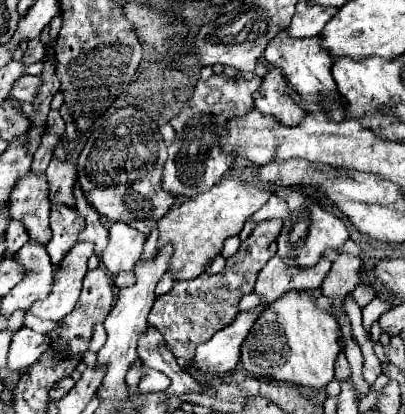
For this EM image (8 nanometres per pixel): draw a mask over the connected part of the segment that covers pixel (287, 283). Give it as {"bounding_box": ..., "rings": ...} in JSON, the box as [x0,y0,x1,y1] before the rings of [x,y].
{"bounding_box":[253,255,331,303],"rings":[[[275,255],[261,269],[253,293],[257,293],[263,303],[271,303],[291,289],[319,289],[331,265],[328,259],[321,259],[313,269],[287,269],[287,265],[279,261],[279,255]]]}

